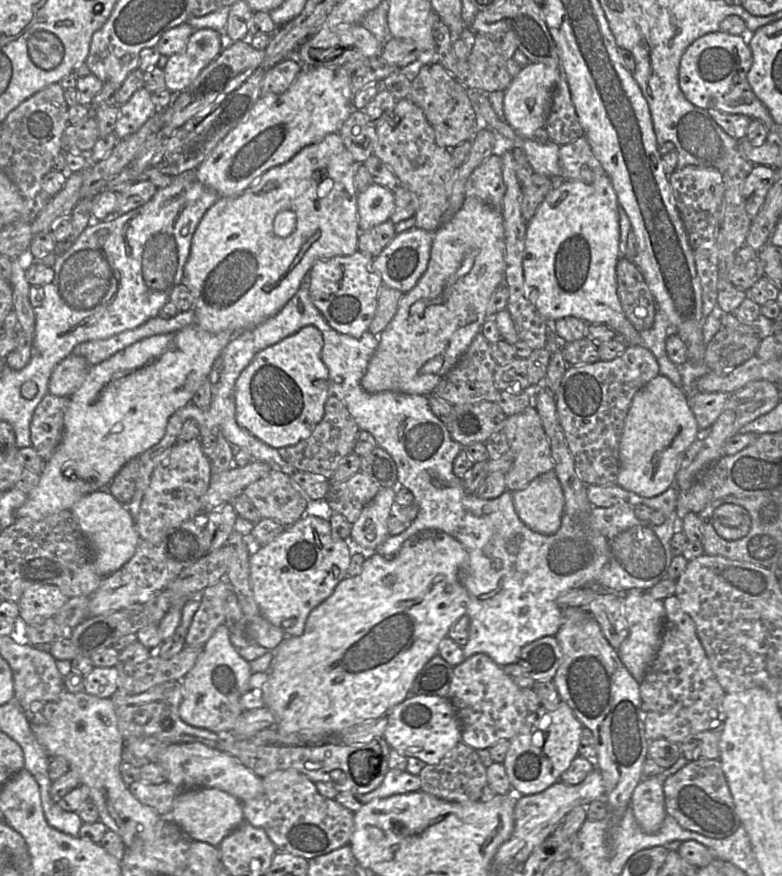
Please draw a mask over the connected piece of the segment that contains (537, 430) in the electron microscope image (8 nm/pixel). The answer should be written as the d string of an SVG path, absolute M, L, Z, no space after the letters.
M529 405L520 413L507 416L501 432L506 435L514 455L513 466L505 474L507 490L522 490L540 475L554 470L550 442L534 405Z

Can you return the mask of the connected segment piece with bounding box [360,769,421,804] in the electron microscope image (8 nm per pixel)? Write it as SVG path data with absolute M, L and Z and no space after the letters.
M390 769L381 785L367 793L360 796L362 804L369 803L375 799L387 798L397 794L408 794L418 792L421 790L421 781L419 776L412 775L406 770L392 770Z

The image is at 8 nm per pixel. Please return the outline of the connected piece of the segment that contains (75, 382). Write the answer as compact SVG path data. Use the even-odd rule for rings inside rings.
M68 355L53 370L48 385L49 393L70 397L83 384L90 367L84 357Z

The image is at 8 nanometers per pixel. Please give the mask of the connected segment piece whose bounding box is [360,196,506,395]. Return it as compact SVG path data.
M466 196L463 206L452 219L441 224L433 233L427 269L416 285L403 294L396 314L378 335L378 347L360 382L362 388L369 393L433 393L439 381L456 365L488 319L486 308L489 300L505 280L505 251L502 210L495 209L477 197Z

